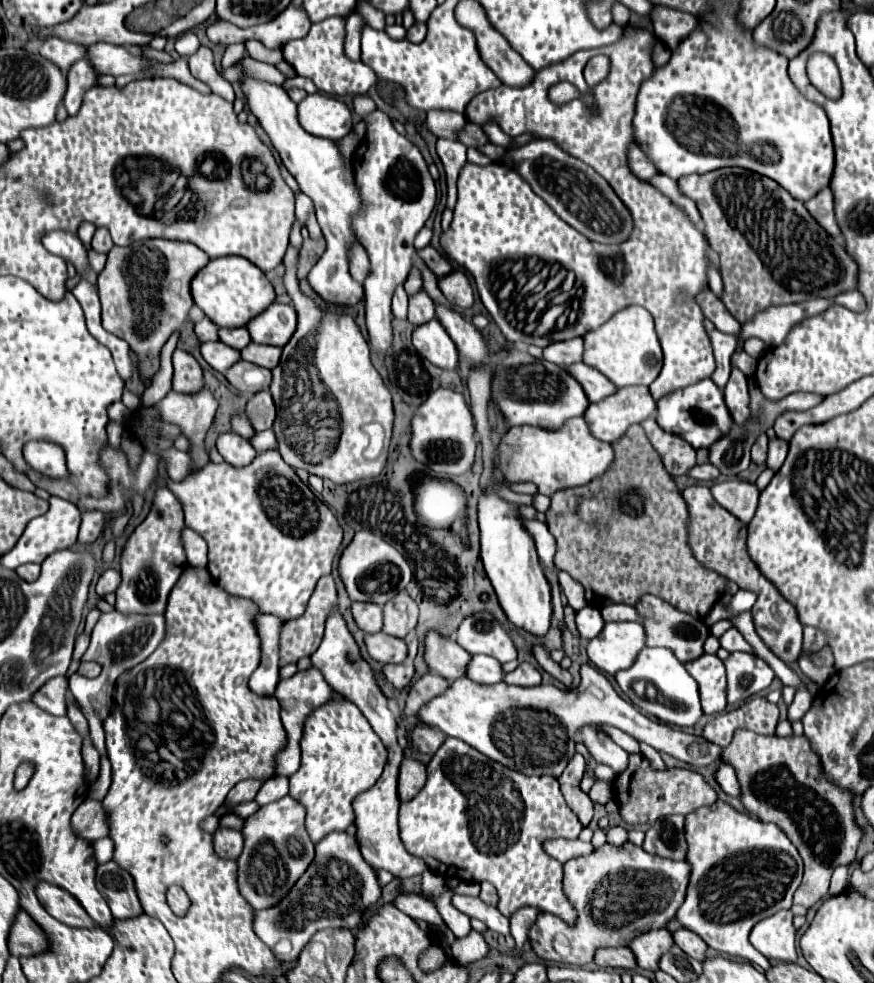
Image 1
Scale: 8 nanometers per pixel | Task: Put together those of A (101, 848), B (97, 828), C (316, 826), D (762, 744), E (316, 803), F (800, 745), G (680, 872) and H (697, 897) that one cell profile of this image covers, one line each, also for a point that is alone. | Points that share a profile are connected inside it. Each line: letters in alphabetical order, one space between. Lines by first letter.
A
B
C E
D F
G
H

